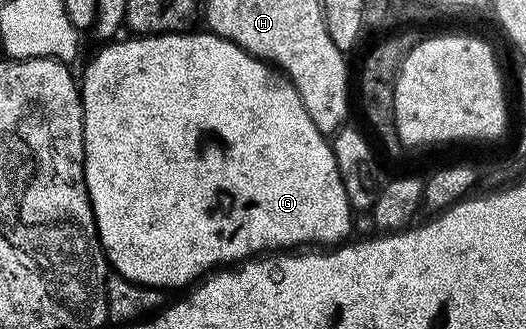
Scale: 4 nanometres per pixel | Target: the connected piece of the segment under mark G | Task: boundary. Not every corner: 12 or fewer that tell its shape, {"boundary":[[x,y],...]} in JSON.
{"boundary":[[214,32],[104,43],[83,173],[118,275],[353,232],[291,81]]}

